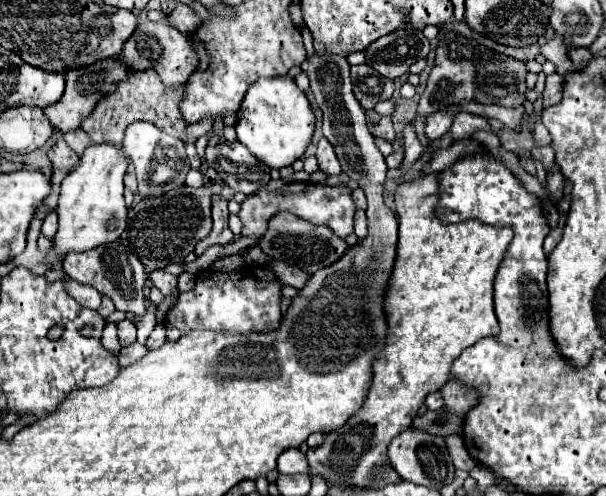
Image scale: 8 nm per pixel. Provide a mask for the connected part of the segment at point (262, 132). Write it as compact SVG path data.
M290 76L260 78L248 88L242 100L236 120L236 134L260 162L280 170L284 166L292 166L292 162L306 152L314 134L314 112L306 94L298 90Z

